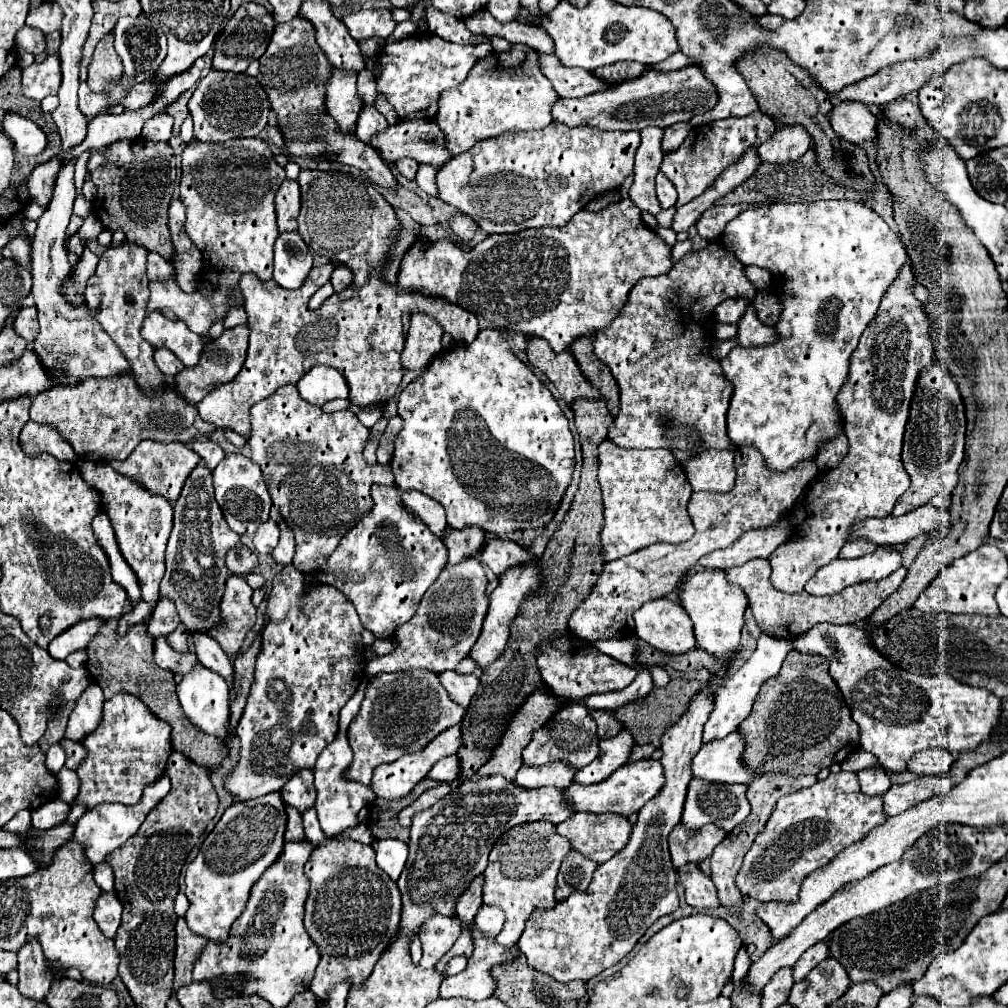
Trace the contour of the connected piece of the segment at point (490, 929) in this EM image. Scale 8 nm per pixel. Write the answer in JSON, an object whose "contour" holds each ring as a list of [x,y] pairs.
{"contour":[[[482,905],[474,917],[474,925],[482,935],[486,935],[486,939],[496,939],[504,925],[504,913],[498,907]]]}

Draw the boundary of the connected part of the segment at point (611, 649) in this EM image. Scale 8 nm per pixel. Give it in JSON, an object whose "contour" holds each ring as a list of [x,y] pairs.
{"contour":[[[608,639],[608,641],[594,641],[592,643],[598,651],[622,661],[622,663],[628,663],[632,667],[636,667],[634,663],[634,651],[636,651],[636,643],[634,639]]]}

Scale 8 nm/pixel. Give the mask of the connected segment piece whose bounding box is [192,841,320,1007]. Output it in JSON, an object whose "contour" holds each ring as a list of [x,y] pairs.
{"contour":[[[310,841],[284,843],[280,859],[252,887],[244,913],[234,921],[230,929],[230,939],[222,945],[210,941],[204,947],[192,971],[194,981],[210,981],[220,975],[240,973],[248,979],[242,991],[248,995],[262,995],[274,1007],[288,1005],[292,995],[308,989],[314,977],[314,969],[320,961],[318,947],[312,943],[302,923],[304,903],[308,897],[308,879],[302,869],[312,849],[314,845]]]}

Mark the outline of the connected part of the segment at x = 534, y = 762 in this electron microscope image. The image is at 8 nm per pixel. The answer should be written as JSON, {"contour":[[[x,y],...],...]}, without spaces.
{"contour":[[[566,703],[562,705],[552,719],[548,719],[538,731],[532,733],[532,741],[522,751],[524,765],[540,767],[546,763],[566,763],[568,767],[580,769],[598,755],[598,735],[596,735],[596,723],[588,715],[588,709],[582,703]]]}

